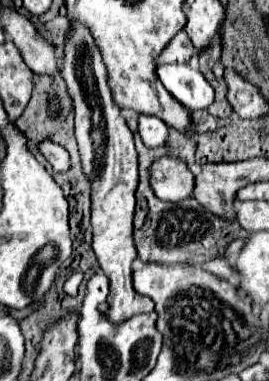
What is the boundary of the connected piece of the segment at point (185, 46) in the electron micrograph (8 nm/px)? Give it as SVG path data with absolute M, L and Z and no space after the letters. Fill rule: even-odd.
M181 31L173 37L171 45L167 45L167 49L159 55L159 65L161 63L187 63L193 53L195 53L195 47L191 45L189 35Z

